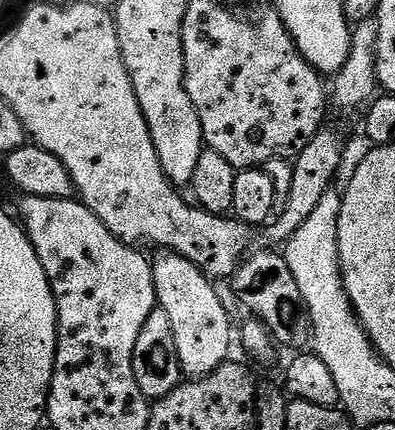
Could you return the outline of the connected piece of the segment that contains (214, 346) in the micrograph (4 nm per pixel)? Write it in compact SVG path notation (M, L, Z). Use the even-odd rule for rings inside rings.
M161 250L159 254L157 259L151 260L156 301L159 310L164 311L166 317L170 317L181 372L193 380L198 380L229 362L233 316L222 305L222 301L218 301L213 280L202 269L198 269L194 261L173 251Z

